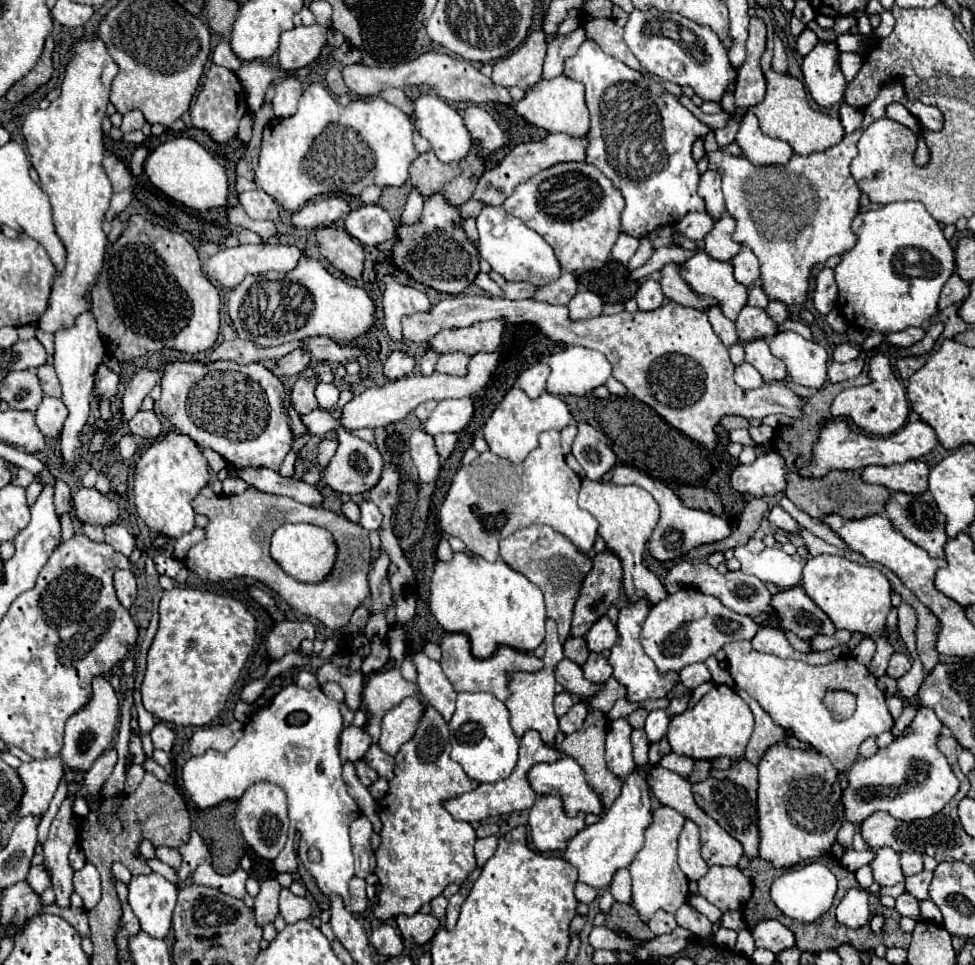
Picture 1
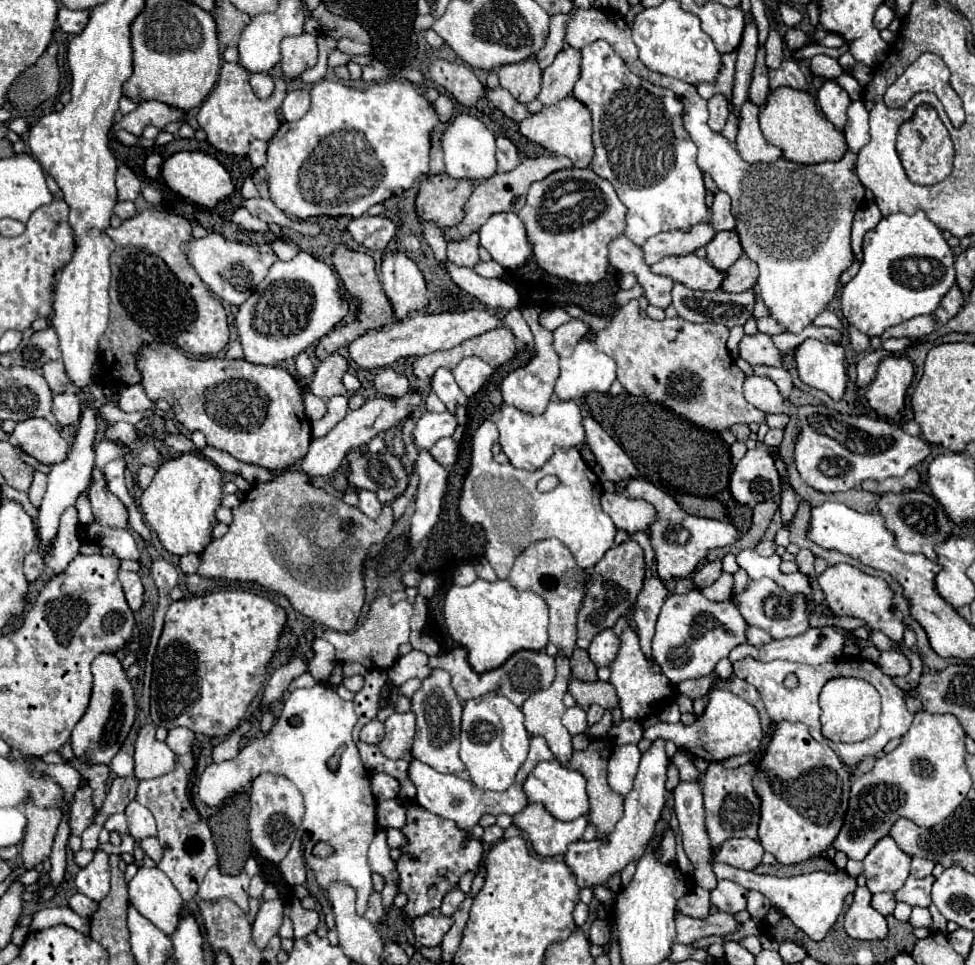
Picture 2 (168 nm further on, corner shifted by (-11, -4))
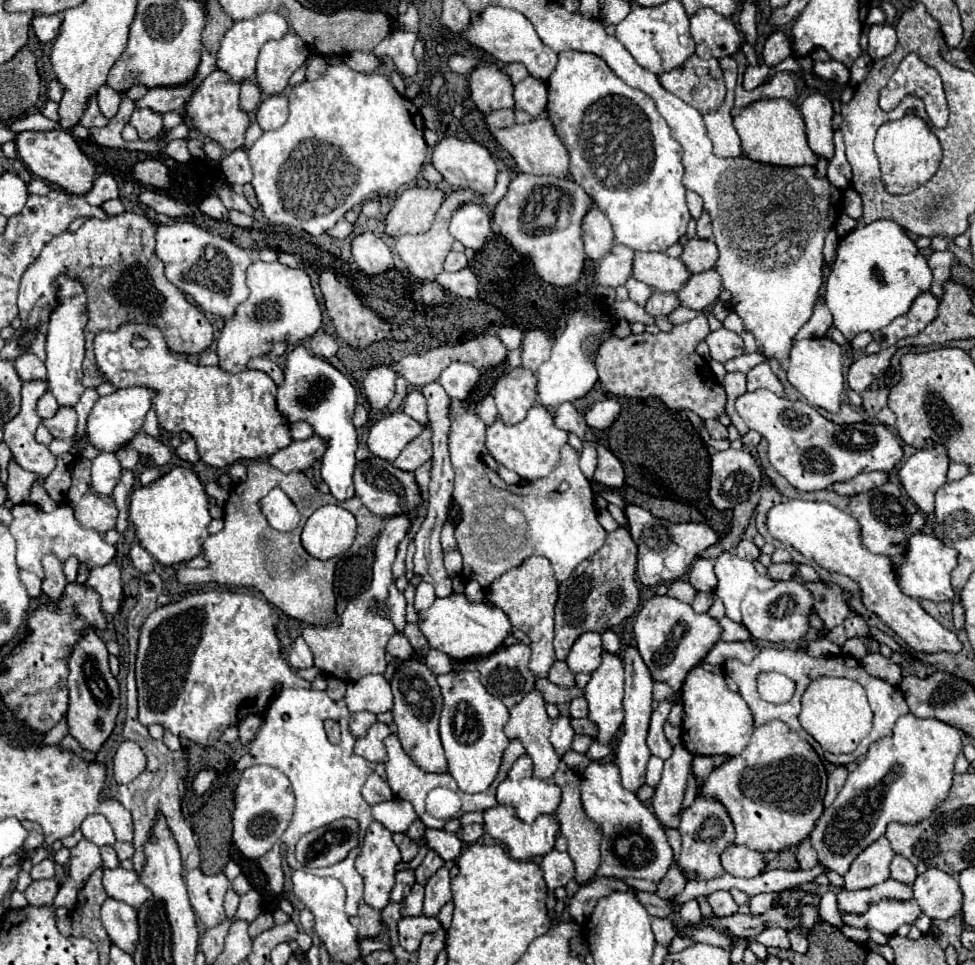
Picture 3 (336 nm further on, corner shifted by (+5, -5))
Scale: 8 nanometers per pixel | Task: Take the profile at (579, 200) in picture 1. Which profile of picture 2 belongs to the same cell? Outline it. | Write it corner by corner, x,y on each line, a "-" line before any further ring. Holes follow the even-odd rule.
560,169
536,181
528,189
526,205
520,209
518,217
522,219
528,235
528,243
534,245
536,263
560,279
572,283
598,283
608,271
608,243
624,233
626,227
626,207
618,199
610,181
598,177
592,169

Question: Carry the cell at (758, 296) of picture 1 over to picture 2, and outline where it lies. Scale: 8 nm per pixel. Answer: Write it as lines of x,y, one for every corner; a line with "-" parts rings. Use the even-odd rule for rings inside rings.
674,283
672,305
678,315
692,323
722,323
728,329
744,325
752,317
754,293
752,289
742,293
724,291
694,291
682,283

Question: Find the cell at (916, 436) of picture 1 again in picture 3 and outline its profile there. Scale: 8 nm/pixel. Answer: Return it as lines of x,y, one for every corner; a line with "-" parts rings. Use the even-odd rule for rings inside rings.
754,390
746,392
736,398
736,412
742,416
746,426
750,430
760,432
768,440
768,460
770,464
798,490
804,492
816,492
816,490
826,490
834,482
846,482
858,476
860,472
890,472
904,456
900,440
894,436
894,432
884,426
884,424
868,424
868,422
858,422
858,424
834,424
826,420
820,412
816,412
810,404
800,402
800,400
786,400
776,396
770,390

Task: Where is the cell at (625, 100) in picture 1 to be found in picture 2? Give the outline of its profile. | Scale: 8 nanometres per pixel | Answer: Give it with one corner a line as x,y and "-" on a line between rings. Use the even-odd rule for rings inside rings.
596,41
580,49
580,79
574,85
572,97
586,105
592,113
592,141
594,141
594,159
590,169
596,175
608,179
616,189
620,201
626,205
626,229
624,235
642,245
648,237
664,231
688,231
696,223
710,223
712,213
704,203
706,189
702,181
702,171
696,165
696,145
682,125
682,103
664,87
656,87
650,81
634,75
624,61
614,53
606,41

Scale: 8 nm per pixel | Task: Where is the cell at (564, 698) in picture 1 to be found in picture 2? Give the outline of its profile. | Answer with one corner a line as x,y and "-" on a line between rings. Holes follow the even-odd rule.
578,705
566,709
566,713
562,717
562,723
564,723
564,727
568,729
570,735
580,735
588,727
588,723
586,723
586,711
582,707
578,707

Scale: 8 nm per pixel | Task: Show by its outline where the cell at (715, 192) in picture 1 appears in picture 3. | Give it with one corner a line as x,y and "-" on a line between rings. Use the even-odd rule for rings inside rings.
706,210
698,218
698,238
712,238
712,220

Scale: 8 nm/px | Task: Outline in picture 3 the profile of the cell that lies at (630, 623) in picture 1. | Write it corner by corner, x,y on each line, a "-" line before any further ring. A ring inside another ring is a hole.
602,652
602,664
584,688
590,720
600,728
596,740
610,742
624,722
624,666
618,654

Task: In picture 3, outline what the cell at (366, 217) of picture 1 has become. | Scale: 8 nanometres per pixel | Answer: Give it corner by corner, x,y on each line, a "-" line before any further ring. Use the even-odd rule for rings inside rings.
342,218
334,228
328,230
328,234
330,234
332,238
336,238
336,240
346,240
352,232
354,232
354,224
350,224
350,222
344,220
344,218

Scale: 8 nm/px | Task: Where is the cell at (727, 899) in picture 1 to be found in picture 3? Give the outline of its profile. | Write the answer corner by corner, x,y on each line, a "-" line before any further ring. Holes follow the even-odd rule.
718,890
718,892
712,892
710,896
706,896
708,904
712,906
712,912
716,916
730,916
738,910
738,904
732,900
730,892
724,892
724,890

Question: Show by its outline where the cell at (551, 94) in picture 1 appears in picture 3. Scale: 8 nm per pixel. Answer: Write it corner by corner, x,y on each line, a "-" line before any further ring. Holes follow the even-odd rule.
538,116
528,124
514,124
508,128
498,128
498,130
492,130
492,134
512,154
520,172
552,174
552,176
560,176
560,178
568,176
568,162
570,162
568,146
560,140
552,122
546,116

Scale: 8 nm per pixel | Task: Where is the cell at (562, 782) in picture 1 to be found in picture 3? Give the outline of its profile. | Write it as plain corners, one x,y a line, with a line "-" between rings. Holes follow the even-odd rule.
520,756
508,778
498,786
498,802
512,806
516,816
528,824
542,814
554,814
562,800
560,786
552,780
536,778
532,766
530,756

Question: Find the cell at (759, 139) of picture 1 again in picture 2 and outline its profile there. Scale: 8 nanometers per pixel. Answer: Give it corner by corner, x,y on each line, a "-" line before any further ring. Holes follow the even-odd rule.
746,101
740,107
740,125
734,145
748,163
774,163
782,157
782,151
764,139
758,127
758,105
752,101

